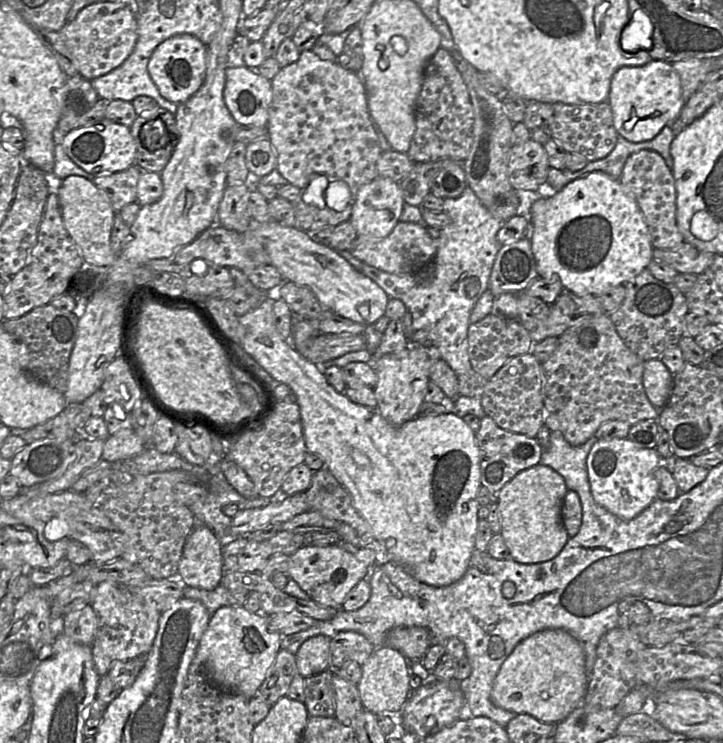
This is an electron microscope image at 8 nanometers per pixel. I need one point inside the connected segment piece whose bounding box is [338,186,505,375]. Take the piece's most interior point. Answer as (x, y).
(440, 304)

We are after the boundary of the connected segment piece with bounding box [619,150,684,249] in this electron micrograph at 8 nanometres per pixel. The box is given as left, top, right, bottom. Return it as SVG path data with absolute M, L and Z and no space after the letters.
M641 150L630 155L619 181L634 196L648 226L653 248L671 249L684 242L677 224L674 175L658 152Z

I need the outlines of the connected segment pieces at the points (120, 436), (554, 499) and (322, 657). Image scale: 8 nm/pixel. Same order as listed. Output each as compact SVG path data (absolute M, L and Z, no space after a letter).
M122 429L104 442L102 460L117 462L140 454L146 445L134 429Z
M541 464L519 472L501 488L497 499L500 533L514 561L541 563L560 553L569 539L561 518L561 507L567 491L563 477Z
M317 635L307 639L296 655L297 672L303 678L319 674L330 668L330 638Z

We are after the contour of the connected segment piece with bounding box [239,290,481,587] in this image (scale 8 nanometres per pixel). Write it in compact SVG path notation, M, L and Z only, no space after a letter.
M267 292L262 304L250 312L239 317L239 322L245 327L245 337L242 341L242 349L248 353L276 382L286 384L292 393L296 395L297 404L300 408L303 435L306 444L306 453L320 456L325 468L328 469L336 480L350 494L352 505L357 512L367 521L371 527L374 542L372 547L376 552L376 564L393 562L405 568L416 580L434 587L448 586L463 577L469 567L471 554L475 549L475 537L478 526L478 510L480 505L477 501L477 493L481 486L480 481L480 451L476 442L475 432L470 429L463 418L454 413L445 413L436 416L415 417L401 426L390 424L376 408L368 408L355 404L343 393L338 393L325 379L321 371L321 365L316 365L304 358L293 346L290 340L284 340L274 325L273 305L276 299L275 292Z

